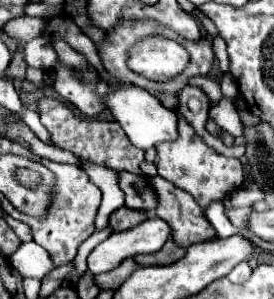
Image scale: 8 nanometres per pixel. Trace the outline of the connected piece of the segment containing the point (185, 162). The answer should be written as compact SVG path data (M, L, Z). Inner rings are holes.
M179 117L179 135L175 141L159 143L157 149L157 171L163 179L171 181L175 187L191 193L195 201L205 209L215 199L225 199L231 191L239 189L243 183L243 165L237 157L225 157L215 149L207 147L205 141L193 131L193 127Z

